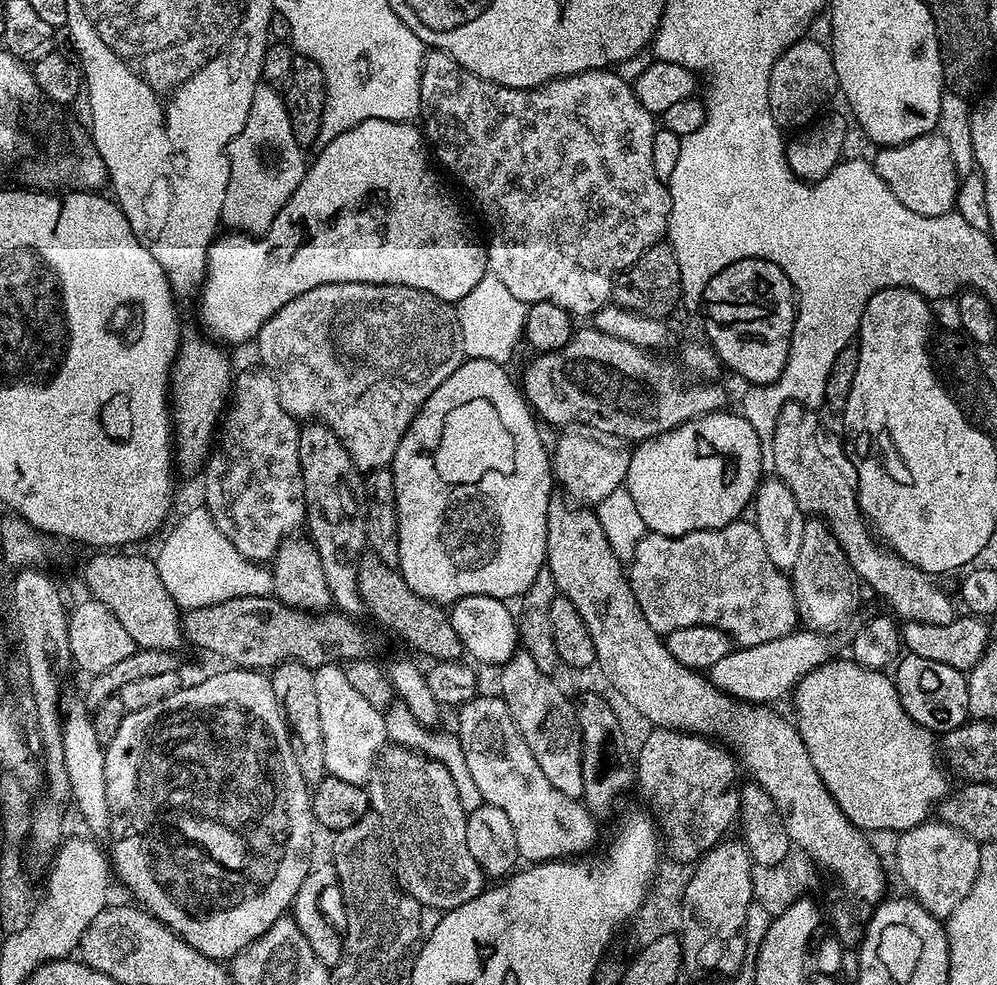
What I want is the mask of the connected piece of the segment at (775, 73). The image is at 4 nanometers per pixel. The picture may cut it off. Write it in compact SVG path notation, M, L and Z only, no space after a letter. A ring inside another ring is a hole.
M808 39L795 40L774 62L770 74L768 97L772 119L784 130L788 128L800 130L811 125L825 111L824 103L838 92L836 71L829 45Z

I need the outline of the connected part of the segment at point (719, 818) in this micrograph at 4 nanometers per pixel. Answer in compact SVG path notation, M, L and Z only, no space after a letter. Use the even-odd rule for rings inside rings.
M653 727L652 733L634 752L634 776L638 788L648 792L651 811L658 821L658 831L666 845L666 852L676 860L695 862L725 837L728 827L737 823L740 815L740 788L736 784L738 761L723 743L691 732L676 732L672 728Z

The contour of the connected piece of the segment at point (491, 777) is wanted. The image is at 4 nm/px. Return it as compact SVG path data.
M478 694L470 702L459 705L458 712L460 721L457 722L456 728L454 727L454 732L460 738L467 779L472 779L483 803L506 810L506 818L510 818L510 826L514 826L514 839L518 842L520 860L543 864L545 860L580 858L591 853L591 848L596 844L597 817L593 816L577 797L562 794L562 790L557 790L550 778L542 774L542 766L534 762L534 754L530 754L530 746L526 746L526 738L522 738L510 714L508 703L496 694Z

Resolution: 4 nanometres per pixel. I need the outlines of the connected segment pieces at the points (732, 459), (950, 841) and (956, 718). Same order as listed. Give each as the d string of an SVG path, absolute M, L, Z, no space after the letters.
M728 411L697 416L652 440L641 440L631 449L626 487L648 532L685 536L691 532L721 528L741 519L745 515L744 507L747 509L753 503L756 489L762 483L758 434L754 434L754 426L746 422L744 415L736 413L735 416Z
M925 822L899 833L896 840L896 868L904 879L907 891L930 914L946 918L970 894L980 869L981 845L962 830L943 822Z
M911 654L905 657L895 665L894 679L906 714L933 734L949 732L965 723L969 719L967 675L954 670L954 666L946 666L930 658L918 658Z

